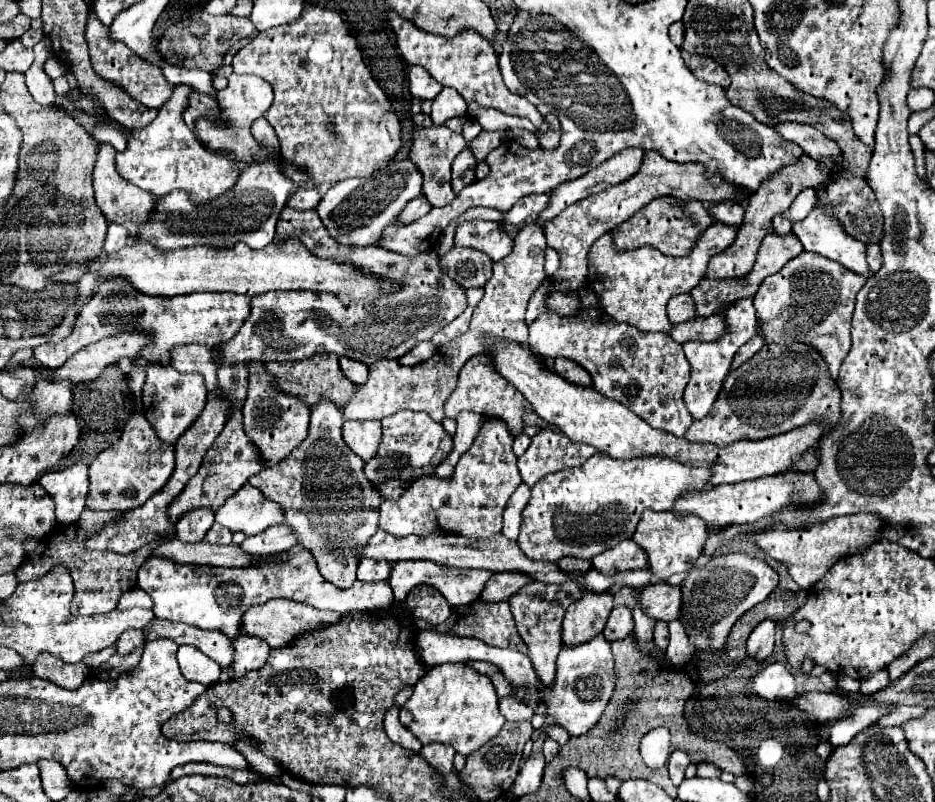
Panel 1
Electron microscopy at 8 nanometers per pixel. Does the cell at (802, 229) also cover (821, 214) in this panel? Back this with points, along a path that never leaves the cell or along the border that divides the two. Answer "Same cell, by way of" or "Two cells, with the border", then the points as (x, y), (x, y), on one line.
Same cell, by way of (811, 218)

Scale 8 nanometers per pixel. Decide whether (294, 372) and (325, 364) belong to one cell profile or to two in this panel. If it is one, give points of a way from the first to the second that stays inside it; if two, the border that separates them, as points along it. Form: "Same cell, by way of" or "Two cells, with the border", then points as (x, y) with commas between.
Same cell, by way of (297, 370), (314, 370)

